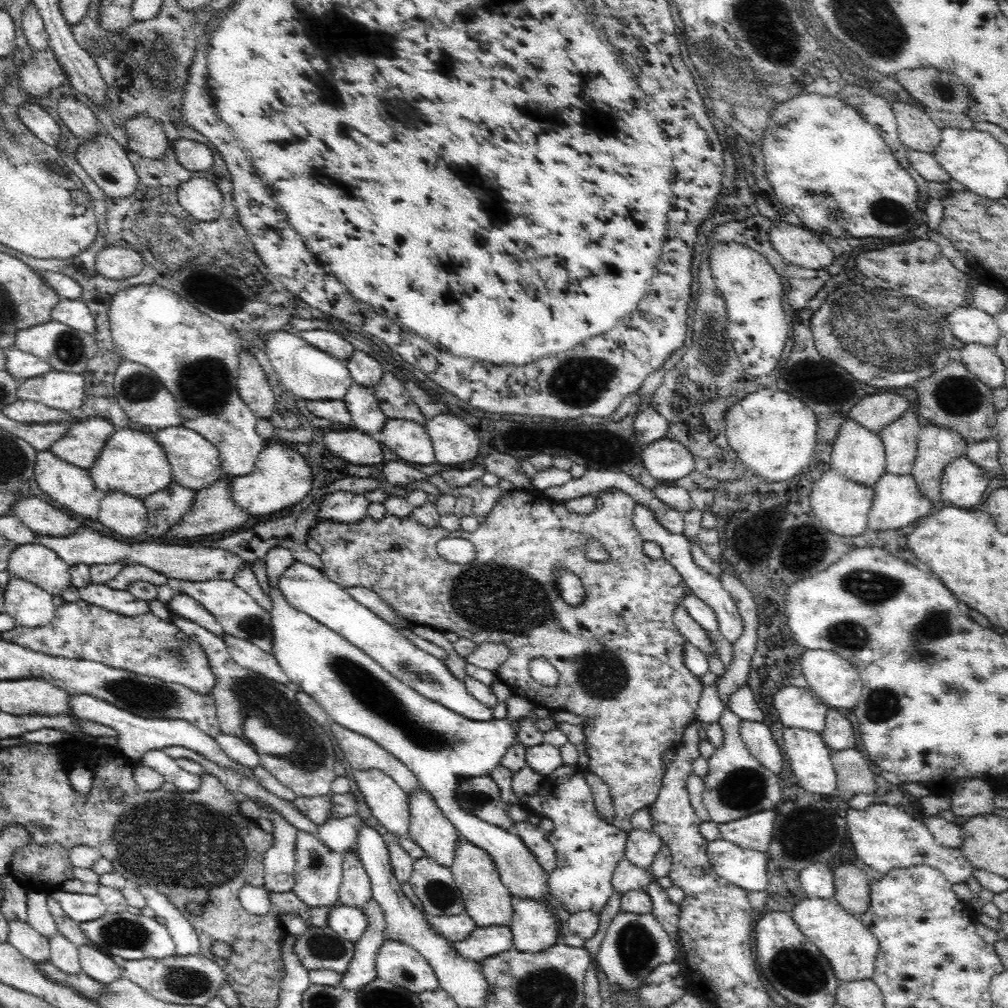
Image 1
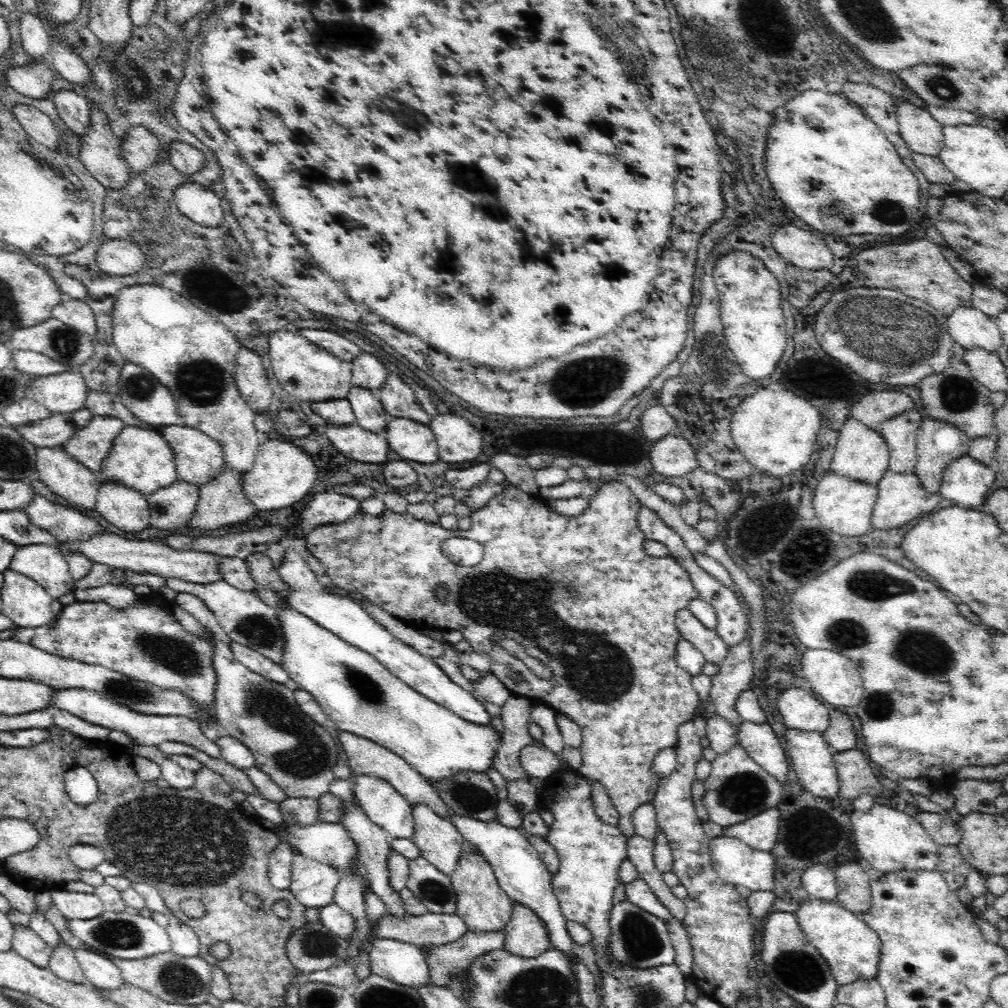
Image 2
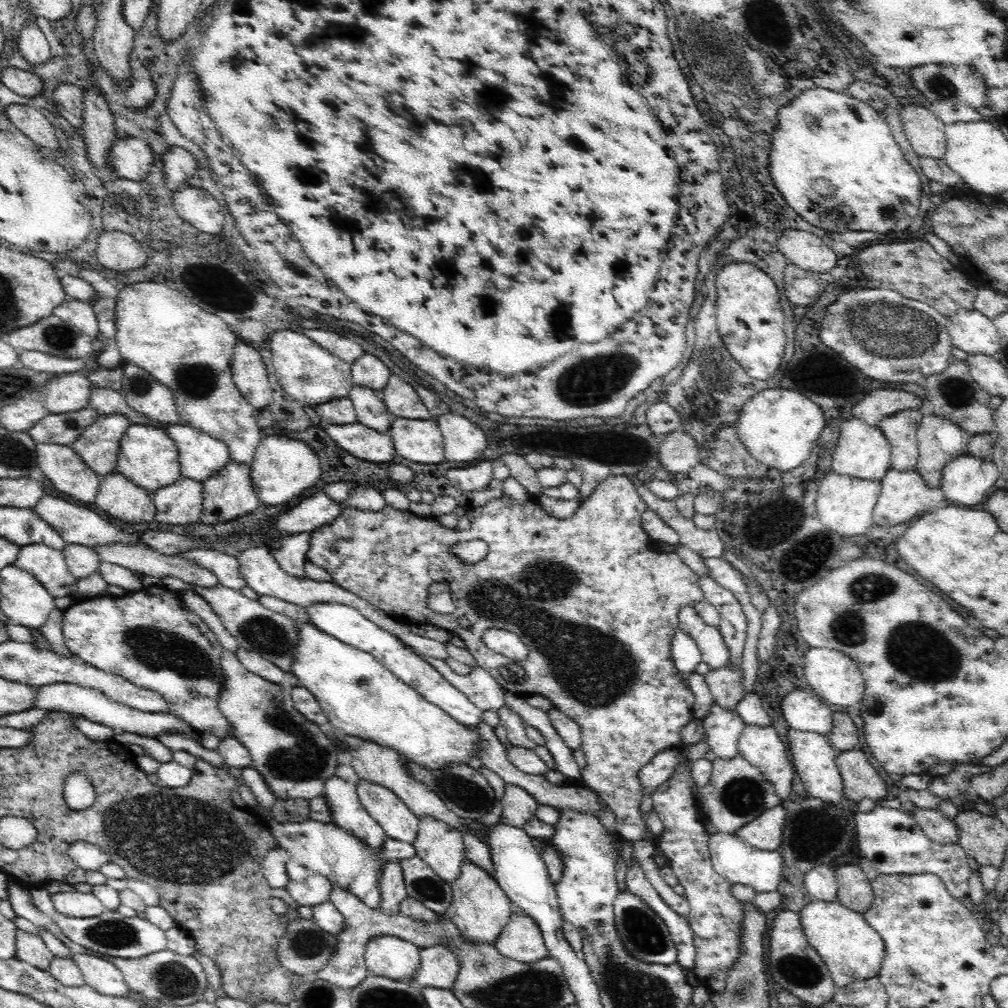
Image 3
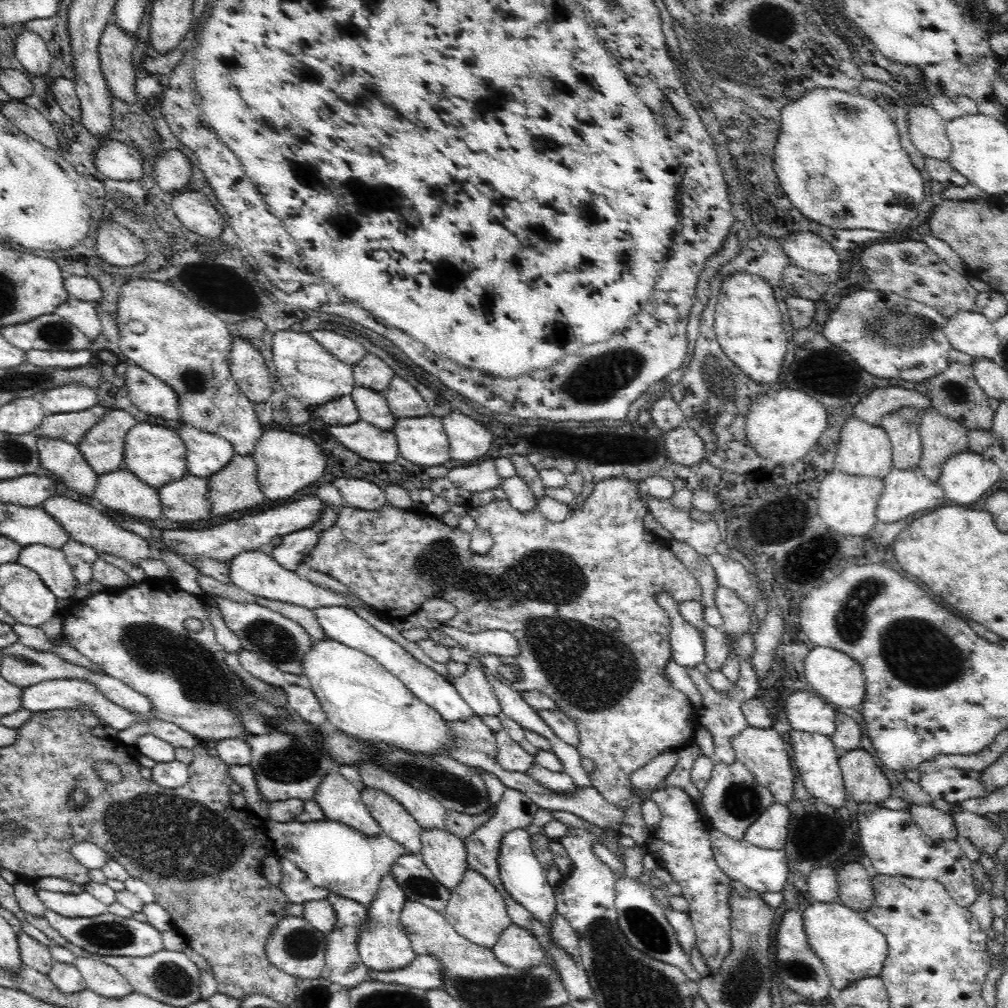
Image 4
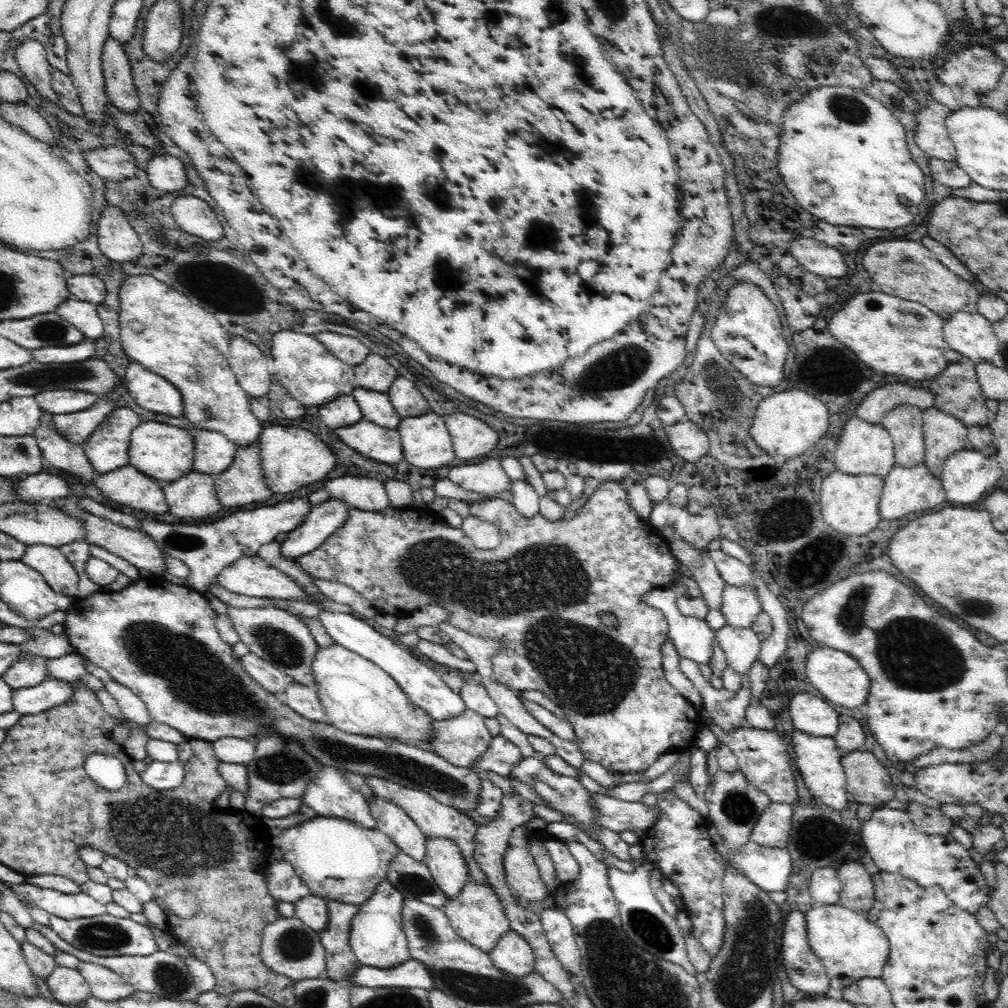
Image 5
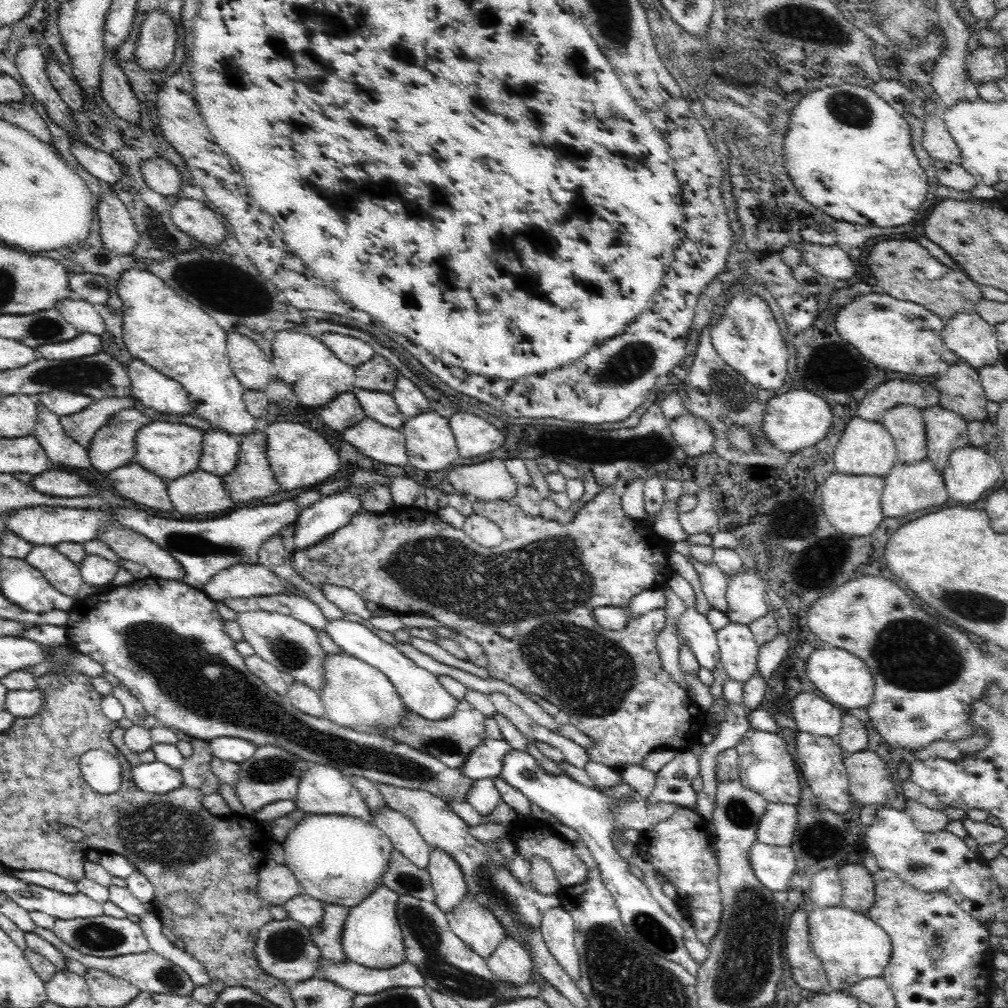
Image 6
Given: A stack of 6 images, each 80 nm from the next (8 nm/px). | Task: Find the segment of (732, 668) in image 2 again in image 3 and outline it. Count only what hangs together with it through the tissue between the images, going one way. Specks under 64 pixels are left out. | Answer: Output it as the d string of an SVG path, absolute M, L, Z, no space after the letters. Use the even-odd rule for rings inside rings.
M742 664L737 671L726 669L726 667L710 670L704 674L706 685L715 700L722 708L734 710L738 702L742 700Z

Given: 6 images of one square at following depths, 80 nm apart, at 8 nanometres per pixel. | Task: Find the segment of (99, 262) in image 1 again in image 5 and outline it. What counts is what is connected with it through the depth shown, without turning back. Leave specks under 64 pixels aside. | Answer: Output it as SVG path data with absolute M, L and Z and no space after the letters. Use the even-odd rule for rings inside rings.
M107 200L97 222L97 237L100 250L114 264L134 262L142 254L139 234L126 213Z

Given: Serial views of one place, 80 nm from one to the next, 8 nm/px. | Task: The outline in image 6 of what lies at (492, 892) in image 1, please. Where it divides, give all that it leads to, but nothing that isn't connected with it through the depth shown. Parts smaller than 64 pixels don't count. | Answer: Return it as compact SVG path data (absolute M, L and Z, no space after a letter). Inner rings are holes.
M468 894L451 913L445 915L457 938L485 960L506 938L500 921L488 909L472 901Z

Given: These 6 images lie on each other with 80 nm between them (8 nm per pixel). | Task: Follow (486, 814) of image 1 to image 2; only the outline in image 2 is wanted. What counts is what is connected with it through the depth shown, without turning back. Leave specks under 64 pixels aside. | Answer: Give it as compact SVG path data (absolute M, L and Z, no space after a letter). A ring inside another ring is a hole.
M462 770L444 780L428 783L451 813L487 824L494 820L499 798L494 783L484 773Z

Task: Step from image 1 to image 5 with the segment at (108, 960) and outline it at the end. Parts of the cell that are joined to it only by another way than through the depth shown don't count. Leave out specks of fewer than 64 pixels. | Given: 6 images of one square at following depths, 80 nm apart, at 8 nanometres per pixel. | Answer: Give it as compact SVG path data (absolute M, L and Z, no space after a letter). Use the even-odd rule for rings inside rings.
M82 962L78 971L88 983L91 996L101 1002L120 1002L137 992L124 978L112 973L108 968Z

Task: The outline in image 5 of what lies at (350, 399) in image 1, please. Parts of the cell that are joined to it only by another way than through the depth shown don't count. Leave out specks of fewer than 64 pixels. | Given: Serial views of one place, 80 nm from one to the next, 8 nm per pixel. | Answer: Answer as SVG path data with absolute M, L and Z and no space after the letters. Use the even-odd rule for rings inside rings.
M357 386L351 394L360 405L363 418L390 430L396 430L399 427L402 420L391 403L389 393L366 390L364 387Z

